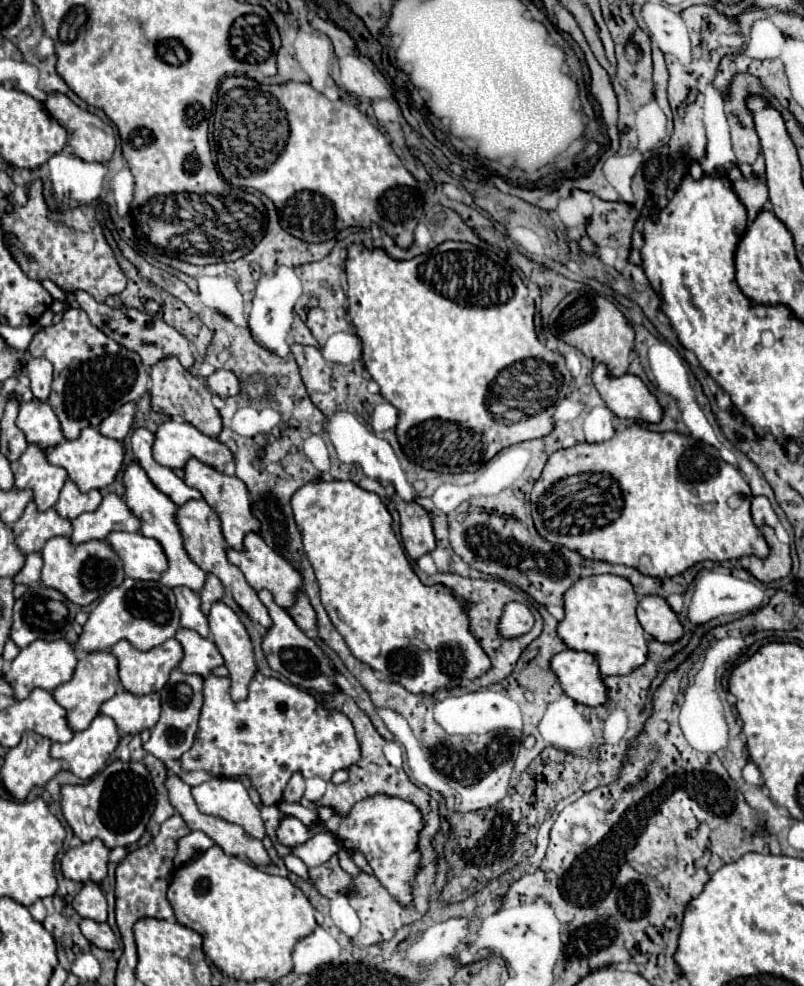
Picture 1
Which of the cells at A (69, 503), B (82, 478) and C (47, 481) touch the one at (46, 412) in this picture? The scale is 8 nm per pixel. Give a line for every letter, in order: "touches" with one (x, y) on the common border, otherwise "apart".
A: apart
B: touches (55, 445)
C: touches (37, 446)

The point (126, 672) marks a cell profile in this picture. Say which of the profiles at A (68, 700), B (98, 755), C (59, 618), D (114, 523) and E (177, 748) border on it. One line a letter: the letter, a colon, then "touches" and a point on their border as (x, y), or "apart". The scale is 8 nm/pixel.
A: touches (116, 668)
B: apart
C: apart
D: apart
E: touches (167, 679)

